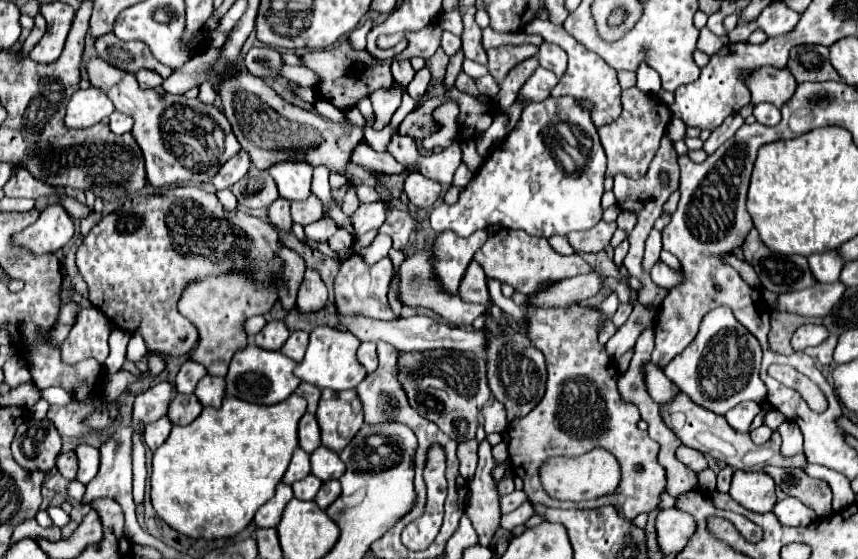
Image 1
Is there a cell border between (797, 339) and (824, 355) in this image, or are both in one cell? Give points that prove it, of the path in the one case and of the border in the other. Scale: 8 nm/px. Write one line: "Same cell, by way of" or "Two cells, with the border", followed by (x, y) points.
Two cells, with the border (804, 351), (806, 348), (818, 346), (818, 344), (821, 344), (829, 336), (829, 333)

